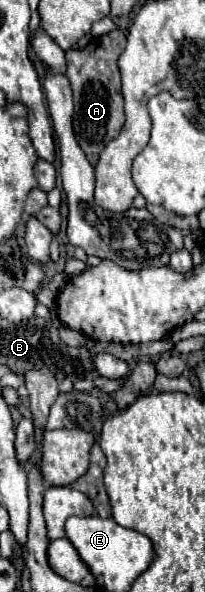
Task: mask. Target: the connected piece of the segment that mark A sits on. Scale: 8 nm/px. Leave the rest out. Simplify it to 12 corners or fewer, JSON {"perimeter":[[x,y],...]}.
{"perimeter":[[127,35],[67,53],[73,131],[91,165],[125,123]]}

